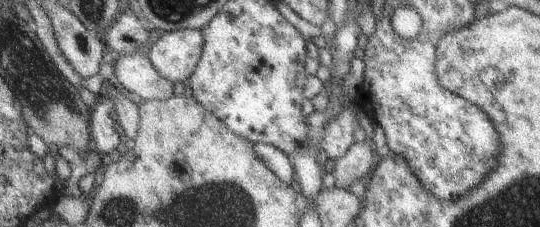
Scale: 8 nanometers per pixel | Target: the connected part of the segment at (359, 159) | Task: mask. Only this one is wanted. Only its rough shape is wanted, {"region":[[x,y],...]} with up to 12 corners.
{"region":[[370,139],[356,141],[329,162],[337,187],[373,170],[378,161]]}

